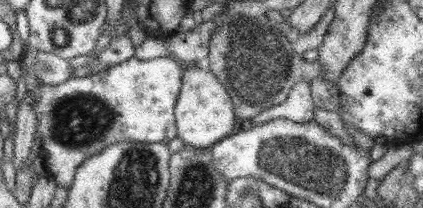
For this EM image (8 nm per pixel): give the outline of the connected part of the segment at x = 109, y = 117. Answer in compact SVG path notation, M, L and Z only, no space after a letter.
M135 56L131 57L127 61L109 66L97 72L96 74L90 74L85 77L75 77L69 78L67 81L60 83L59 85L45 85L42 84L41 87L34 89L32 93L33 96L33 111L37 116L37 129L36 137L41 139L43 160L45 161L45 171L48 177L55 180L59 185L64 185L69 187L74 182L74 175L77 167L80 166L81 162L84 162L88 157L98 154L99 151L103 150L104 147L117 142L139 142L139 143L164 143L167 144L171 139L176 137L176 119L174 116L174 108L177 101L177 96L179 95L182 86L182 69L173 57L160 57L152 60L142 60L137 59Z

